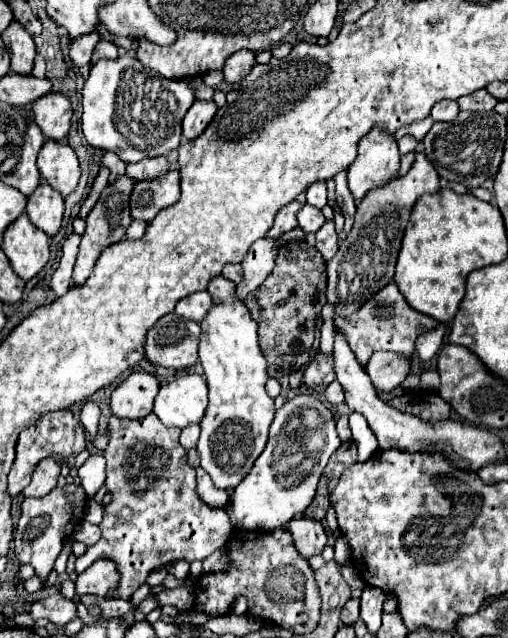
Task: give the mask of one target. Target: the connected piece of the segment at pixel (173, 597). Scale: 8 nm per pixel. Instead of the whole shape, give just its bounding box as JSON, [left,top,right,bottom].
[158,585,192,611]

